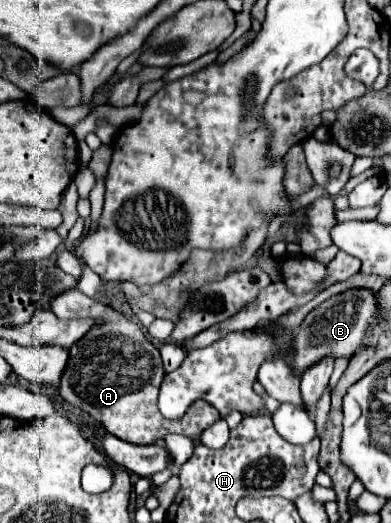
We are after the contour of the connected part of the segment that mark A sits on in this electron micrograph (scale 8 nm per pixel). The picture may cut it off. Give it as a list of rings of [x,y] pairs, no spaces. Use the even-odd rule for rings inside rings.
[[[77,286],[63,292],[63,296],[55,296],[55,300],[51,300],[51,310],[59,318],[103,318],[101,326],[93,328],[83,340],[71,346],[59,394],[69,404],[99,420],[109,434],[131,444],[155,444],[169,432],[179,432],[191,440],[197,440],[207,426],[221,418],[219,412],[215,412],[215,408],[203,400],[191,404],[183,420],[171,422],[161,416],[157,408],[159,386],[163,380],[161,354],[145,338],[129,314],[107,308],[103,302],[85,296]],[[113,362],[117,362],[117,368],[109,366]]]

